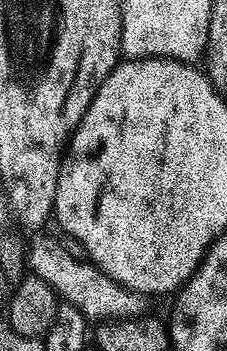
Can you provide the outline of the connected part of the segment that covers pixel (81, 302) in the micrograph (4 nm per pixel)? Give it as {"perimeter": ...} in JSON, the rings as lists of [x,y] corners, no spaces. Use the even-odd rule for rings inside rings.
{"perimeter":[[[50,236],[36,237],[26,248],[26,266],[33,275],[48,282],[48,286],[54,289],[65,303],[76,306],[76,310],[80,310],[80,314],[84,314],[87,321],[113,322],[147,315],[147,297],[128,290],[120,282],[108,278],[108,274],[104,274],[104,270],[91,264],[89,259],[72,258],[68,250],[64,250],[61,239],[53,240]]]}

